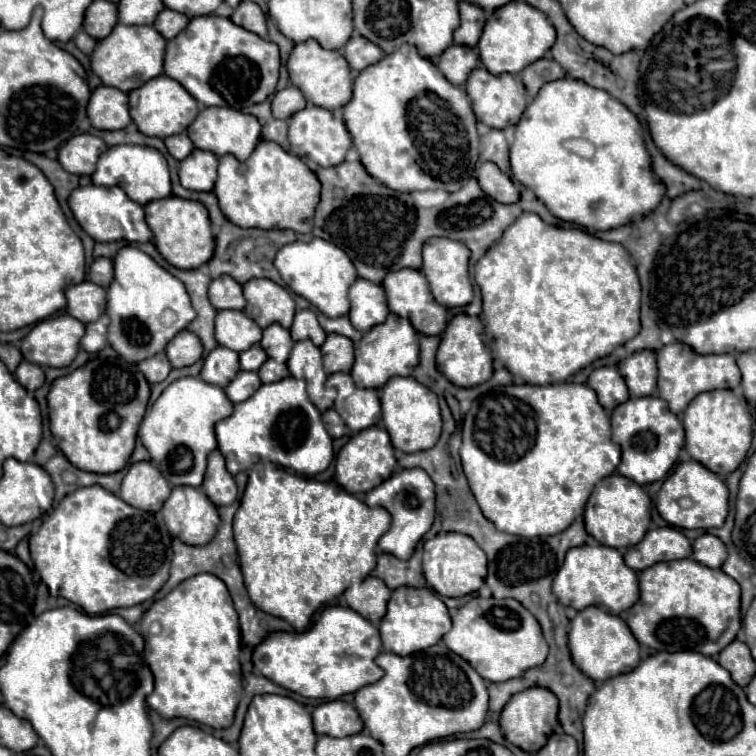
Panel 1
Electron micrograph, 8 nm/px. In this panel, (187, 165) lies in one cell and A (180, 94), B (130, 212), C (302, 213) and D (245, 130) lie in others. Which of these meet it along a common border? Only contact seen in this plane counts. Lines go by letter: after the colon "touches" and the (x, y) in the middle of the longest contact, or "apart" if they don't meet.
A: apart
B: apart
C: touches (216, 174)
D: touches (207, 150)

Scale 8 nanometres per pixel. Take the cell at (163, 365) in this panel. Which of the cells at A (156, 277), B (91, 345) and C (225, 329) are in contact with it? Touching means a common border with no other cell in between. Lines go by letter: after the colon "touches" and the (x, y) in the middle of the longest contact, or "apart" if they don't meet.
A: touches (151, 357)
B: apart
C: apart

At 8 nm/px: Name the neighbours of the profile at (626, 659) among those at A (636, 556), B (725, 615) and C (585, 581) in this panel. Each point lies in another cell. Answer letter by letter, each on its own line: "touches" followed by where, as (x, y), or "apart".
A: apart
B: touches (630, 630)
C: touches (599, 608)

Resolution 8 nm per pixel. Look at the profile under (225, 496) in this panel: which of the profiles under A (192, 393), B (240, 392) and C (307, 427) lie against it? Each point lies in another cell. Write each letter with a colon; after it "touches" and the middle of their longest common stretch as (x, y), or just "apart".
A: touches (206, 466)
B: apart
C: touches (224, 462)

